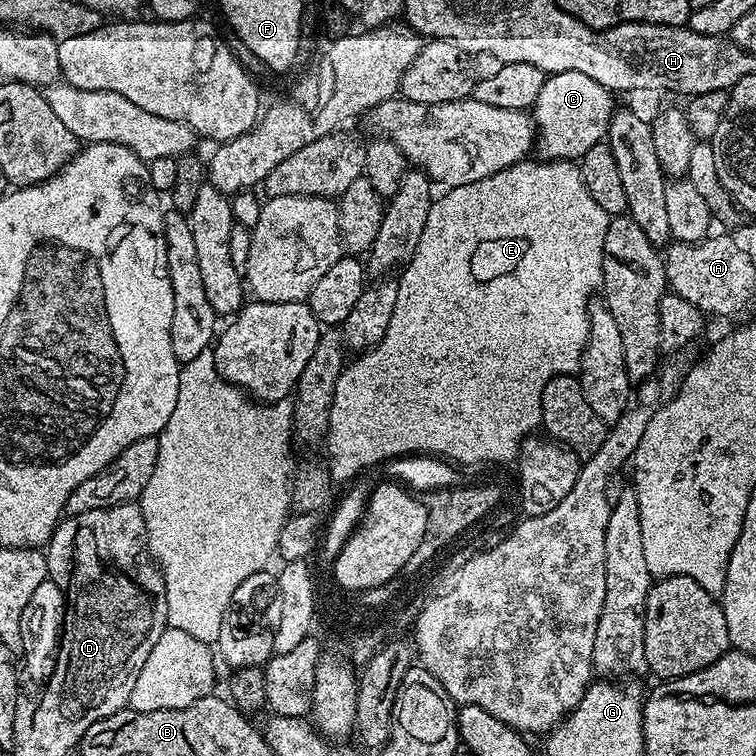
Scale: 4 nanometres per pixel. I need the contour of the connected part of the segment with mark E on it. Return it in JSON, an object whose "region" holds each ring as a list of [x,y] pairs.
{"region":[[[566,160],[535,162],[536,164],[528,163],[518,163],[513,168],[507,168],[504,172],[494,174],[486,180],[479,180],[473,184],[458,186],[457,188],[449,188],[443,193],[445,196],[437,195],[433,199],[430,206],[430,214],[426,214],[426,227],[422,229],[422,238],[418,242],[418,250],[414,250],[412,259],[403,265],[402,271],[399,273],[398,302],[394,302],[394,314],[390,318],[390,326],[386,326],[386,334],[382,338],[382,342],[378,342],[374,347],[368,349],[367,352],[359,353],[355,357],[356,361],[352,365],[349,363],[335,380],[336,393],[333,396],[333,406],[330,410],[328,432],[332,436],[332,453],[335,461],[336,476],[352,476],[356,478],[361,475],[359,472],[363,468],[368,468],[371,464],[378,463],[379,460],[382,460],[381,462],[388,462],[393,457],[402,457],[409,454],[431,454],[446,461],[455,462],[460,466],[465,466],[464,464],[504,464],[507,460],[515,461],[520,455],[521,444],[535,433],[532,432],[535,428],[539,429],[541,427],[542,390],[546,390],[546,382],[550,382],[550,378],[555,376],[570,376],[579,373],[580,361],[584,359],[584,347],[588,345],[588,314],[590,311],[590,301],[593,299],[591,296],[598,292],[598,289],[604,283],[602,246],[606,238],[610,217],[602,210],[602,206],[598,206],[598,202],[594,202],[590,190],[586,190],[580,169],[575,163]]]}

